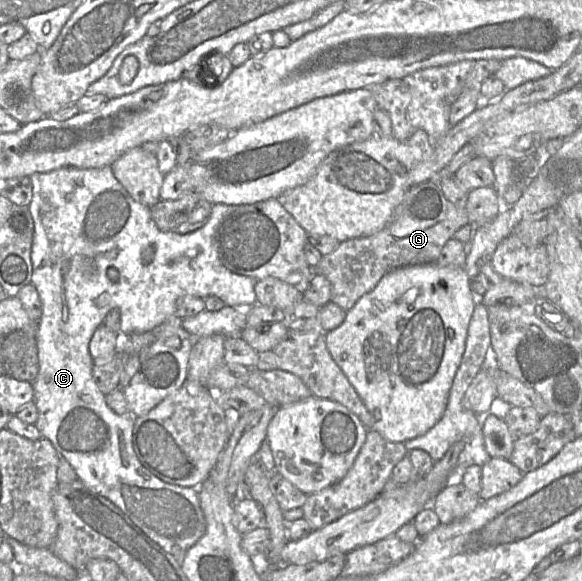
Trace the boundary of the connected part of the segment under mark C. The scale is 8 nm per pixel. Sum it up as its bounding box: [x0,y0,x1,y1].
[28,165,257,561]

